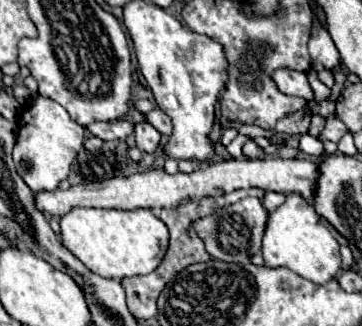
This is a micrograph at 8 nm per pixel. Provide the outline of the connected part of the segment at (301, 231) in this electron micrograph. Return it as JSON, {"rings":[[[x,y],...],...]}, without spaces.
{"rings":[[[295,193],[295,203],[283,203],[275,213],[269,215],[261,255],[265,259],[265,267],[287,267],[315,285],[325,285],[341,271],[339,243],[321,223],[313,205],[299,197],[299,193]]]}

